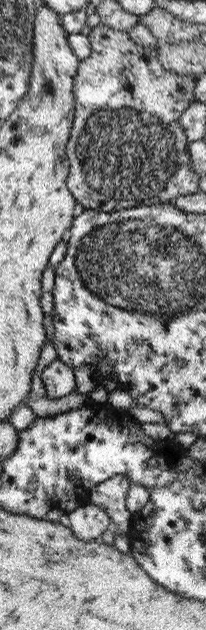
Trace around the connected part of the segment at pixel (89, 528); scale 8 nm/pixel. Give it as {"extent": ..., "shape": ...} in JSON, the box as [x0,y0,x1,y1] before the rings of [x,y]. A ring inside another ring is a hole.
{"extent":[67,502,110,542],"shape":[[[88,502],[71,510],[67,517],[72,536],[84,542],[97,541],[110,524],[104,509]]]}

